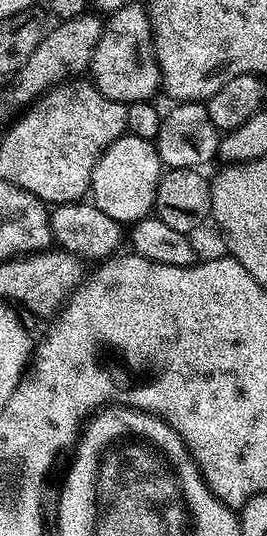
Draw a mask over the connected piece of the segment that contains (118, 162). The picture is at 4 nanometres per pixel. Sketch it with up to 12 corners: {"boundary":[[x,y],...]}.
{"boundary":[[123,135],[97,161],[90,198],[134,225],[165,168],[150,139]]}

